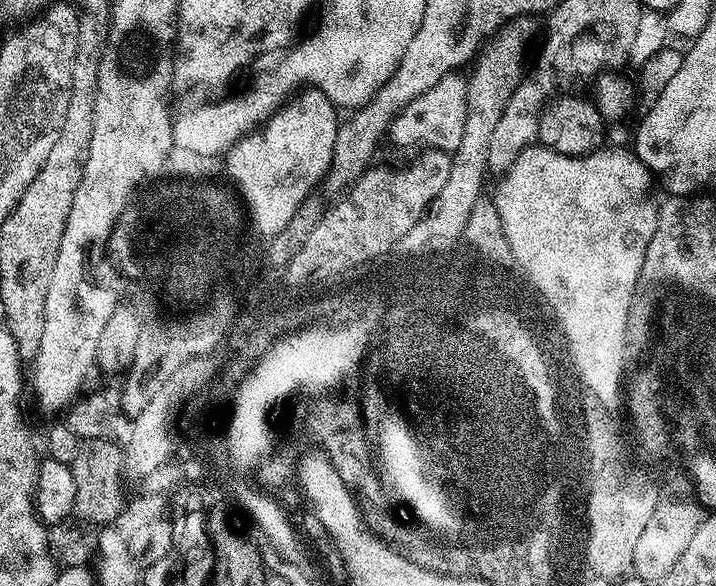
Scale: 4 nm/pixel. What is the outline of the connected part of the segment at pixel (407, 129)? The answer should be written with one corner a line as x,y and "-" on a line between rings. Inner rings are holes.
459,71
446,74
430,86
418,98
414,98
392,119
386,136
396,148
404,152
415,153
417,150
438,149
453,153
462,144
467,116
467,84
468,76

